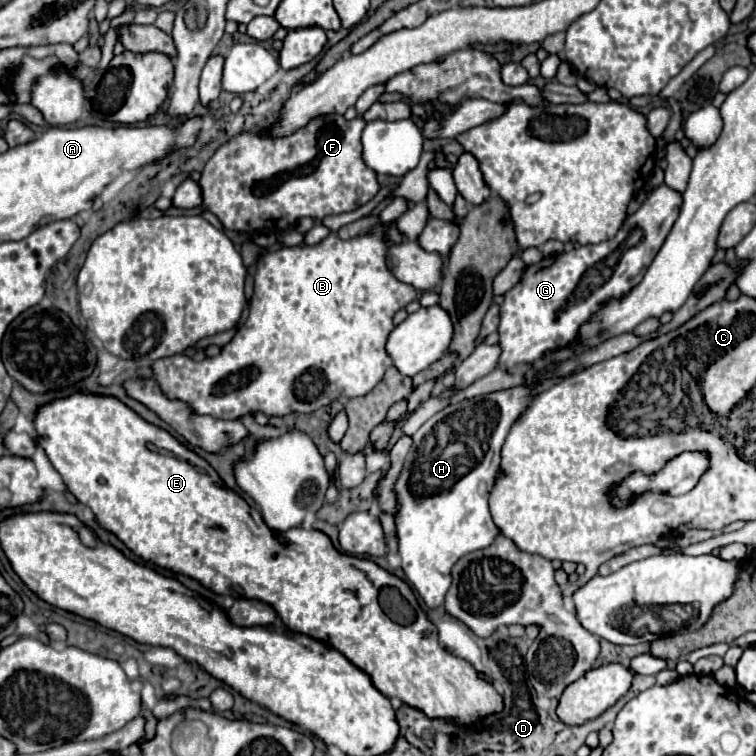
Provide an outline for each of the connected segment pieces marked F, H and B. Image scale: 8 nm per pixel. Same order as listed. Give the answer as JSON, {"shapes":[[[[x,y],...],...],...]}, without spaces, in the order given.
{"shapes":[[[[322,114],[312,118],[304,128],[296,130],[290,136],[272,138],[264,134],[270,126],[270,118],[248,132],[240,132],[230,138],[224,146],[216,150],[216,154],[206,162],[200,178],[204,206],[222,222],[226,230],[236,232],[252,232],[252,230],[268,230],[282,232],[296,224],[296,220],[310,216],[314,220],[324,220],[332,214],[352,212],[366,202],[370,202],[380,186],[376,182],[376,174],[362,160],[362,144],[360,134],[366,126],[364,118],[358,116],[354,120],[346,120],[340,114]]],[[[528,372],[526,378],[528,378],[526,386],[492,392],[486,396],[456,402],[454,406],[446,406],[446,410],[434,414],[412,436],[412,448],[394,484],[394,494],[398,502],[394,522],[396,522],[396,538],[398,538],[398,552],[402,558],[402,570],[408,582],[422,596],[422,600],[430,610],[436,610],[444,604],[446,590],[450,588],[452,582],[450,578],[452,566],[462,556],[474,550],[488,548],[494,542],[494,538],[500,534],[488,510],[488,492],[494,484],[494,476],[500,470],[500,448],[506,440],[506,434],[530,404],[530,388],[534,384],[534,374]]],[[[374,226],[370,234],[360,234],[352,240],[340,240],[334,232],[330,232],[322,242],[318,242],[314,246],[292,246],[292,248],[282,248],[282,250],[264,254],[258,260],[258,270],[256,270],[256,276],[254,276],[254,294],[252,294],[252,300],[250,300],[250,314],[248,314],[246,322],[242,324],[242,328],[238,330],[238,334],[222,348],[222,352],[218,356],[204,358],[202,362],[196,362],[196,360],[192,360],[190,356],[184,356],[184,354],[156,360],[152,364],[152,372],[154,372],[154,380],[158,382],[162,394],[166,394],[166,398],[186,402],[200,416],[214,416],[214,418],[226,418],[226,420],[240,420],[242,416],[252,416],[254,412],[264,412],[266,416],[288,416],[288,414],[294,414],[294,412],[312,414],[312,412],[320,410],[322,406],[332,404],[340,396],[354,398],[354,396],[368,394],[382,380],[386,368],[392,364],[390,356],[384,350],[386,338],[388,338],[390,330],[394,328],[392,316],[416,298],[416,290],[408,284],[398,282],[386,266],[388,244],[394,244],[394,242],[400,242],[400,240],[402,238],[400,238],[396,226],[388,228],[388,240],[384,240],[382,228]]]]}

